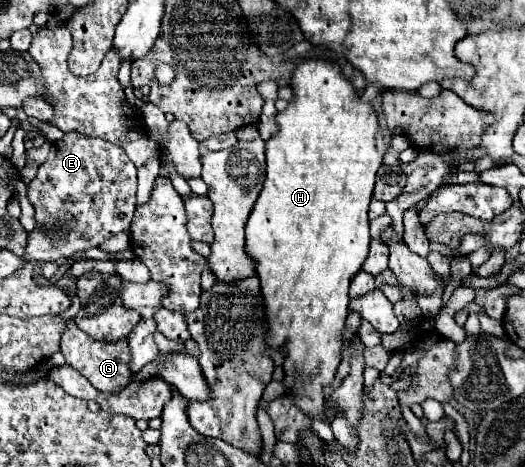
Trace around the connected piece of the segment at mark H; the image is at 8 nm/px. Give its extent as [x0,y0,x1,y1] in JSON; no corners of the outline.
[245,59,387,443]

